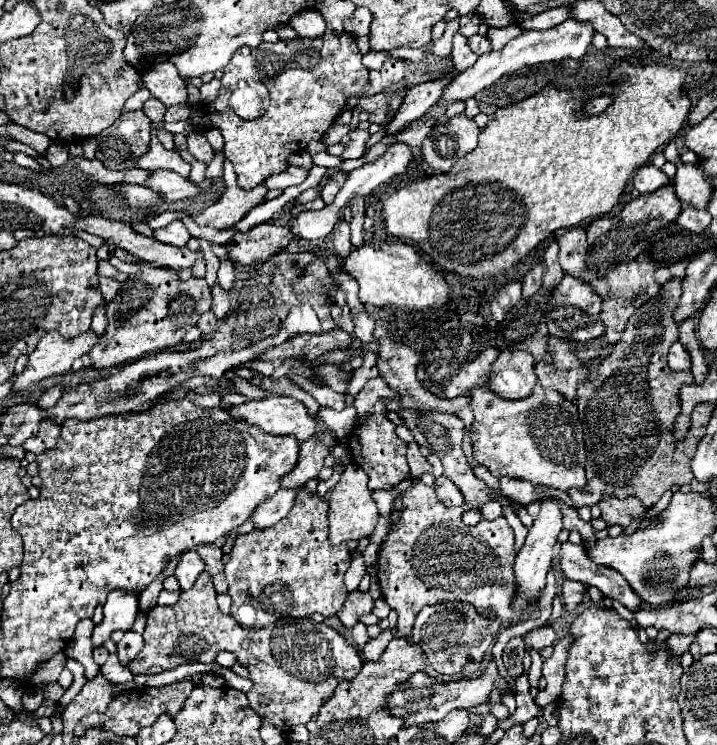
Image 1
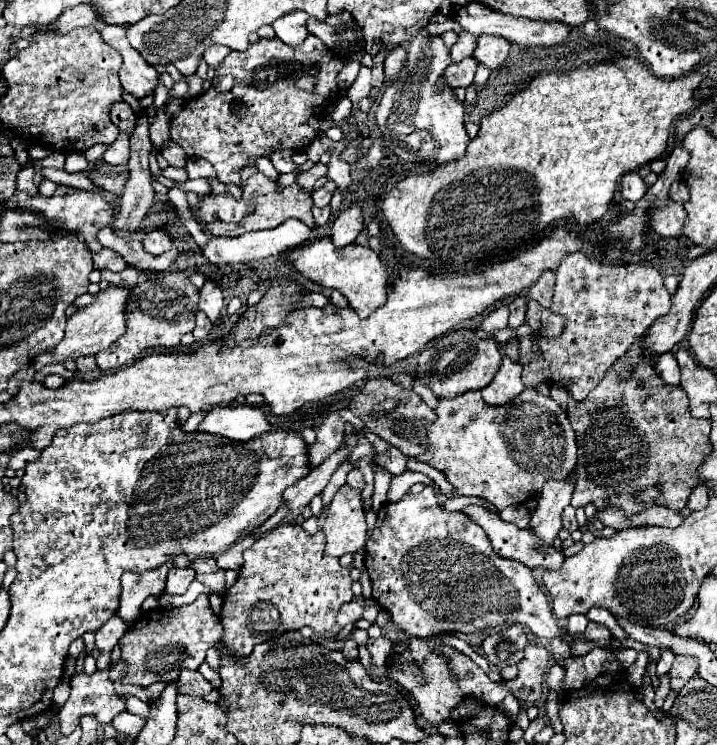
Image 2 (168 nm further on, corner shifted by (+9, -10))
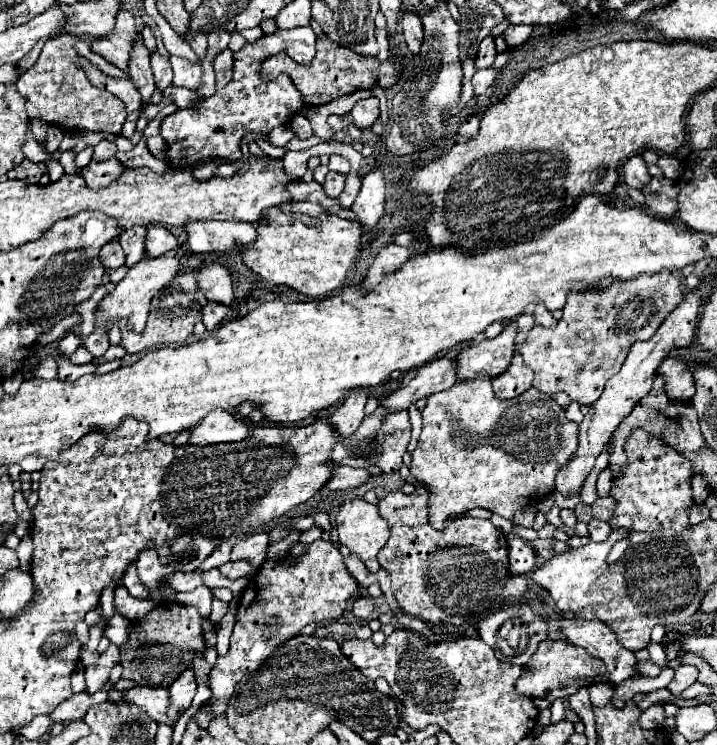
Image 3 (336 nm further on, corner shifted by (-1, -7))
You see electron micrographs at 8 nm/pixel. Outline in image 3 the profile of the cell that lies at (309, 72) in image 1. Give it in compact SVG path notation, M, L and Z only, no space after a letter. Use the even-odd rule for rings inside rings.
M236 53L234 79L222 91L210 99L198 101L194 107L178 109L162 119L160 137L168 147L166 161L172 167L194 167L204 157L226 157L230 161L240 161L240 139L244 135L270 133L274 127L288 123L302 103L302 95L288 75L280 75L276 81L266 83L260 79L258 69L242 71L240 57Z

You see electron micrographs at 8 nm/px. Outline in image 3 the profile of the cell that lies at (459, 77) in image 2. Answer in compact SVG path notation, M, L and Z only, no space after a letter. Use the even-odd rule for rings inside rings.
M486 35L484 41L480 43L480 51L478 51L478 57L476 57L476 69L486 69L494 63L496 59L496 45L494 45L494 37L492 35Z

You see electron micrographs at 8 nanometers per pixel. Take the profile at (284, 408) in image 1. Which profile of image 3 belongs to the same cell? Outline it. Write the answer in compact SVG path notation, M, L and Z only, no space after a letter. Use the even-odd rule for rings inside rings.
M210 411L200 423L196 423L190 429L190 445L196 447L206 447L206 445L216 445L216 443L232 443L232 441L242 441L248 435L248 421L238 419L230 411Z

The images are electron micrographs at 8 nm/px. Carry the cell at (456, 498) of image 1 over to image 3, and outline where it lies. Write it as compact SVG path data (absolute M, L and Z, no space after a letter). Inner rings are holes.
M510 539L508 541L508 557L510 557L510 571L516 575L530 573L536 567L536 553L530 545L526 545L522 539Z

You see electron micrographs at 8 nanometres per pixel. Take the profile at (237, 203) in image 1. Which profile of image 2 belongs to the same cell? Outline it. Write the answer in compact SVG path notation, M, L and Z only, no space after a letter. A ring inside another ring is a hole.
M256 172L248 178L246 186L244 186L244 202L246 204L254 204L254 210L242 220L242 222L236 222L236 224L226 224L226 222L210 222L210 226L206 226L206 230L212 234L212 236L240 236L244 232L250 232L250 230L266 230L266 228L276 228L280 226L284 220L288 218L298 218L302 222L306 222L306 226L314 228L314 218L312 218L312 198L308 192L300 190L296 184L284 188L284 192L278 192L276 190L276 182L266 178L264 174Z

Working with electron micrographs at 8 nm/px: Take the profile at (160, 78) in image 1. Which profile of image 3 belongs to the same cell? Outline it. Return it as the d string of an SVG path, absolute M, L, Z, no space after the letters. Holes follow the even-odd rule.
M120 9L116 15L116 25L112 33L94 39L94 43L90 45L90 51L104 57L114 67L128 71L128 57L136 35L138 31L136 31L136 21L132 13L126 9Z

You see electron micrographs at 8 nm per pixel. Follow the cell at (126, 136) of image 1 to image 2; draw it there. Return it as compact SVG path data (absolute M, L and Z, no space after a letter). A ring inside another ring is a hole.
M116 102L110 110L110 118L112 122L126 134L132 134L134 132L134 126L136 126L136 116L130 108L128 102Z

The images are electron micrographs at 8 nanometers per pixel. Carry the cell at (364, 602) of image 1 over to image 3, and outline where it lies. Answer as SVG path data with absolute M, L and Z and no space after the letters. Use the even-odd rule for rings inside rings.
M358 597L356 603L354 603L354 609L352 613L358 617L358 619L368 619L374 611L374 599L372 597Z

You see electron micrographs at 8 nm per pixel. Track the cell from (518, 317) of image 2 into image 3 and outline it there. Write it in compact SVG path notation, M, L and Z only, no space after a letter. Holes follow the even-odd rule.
M520 315L520 317L516 319L516 323L518 323L516 343L522 343L522 341L524 341L524 337L528 335L528 331L534 327L534 317L532 317L532 315Z

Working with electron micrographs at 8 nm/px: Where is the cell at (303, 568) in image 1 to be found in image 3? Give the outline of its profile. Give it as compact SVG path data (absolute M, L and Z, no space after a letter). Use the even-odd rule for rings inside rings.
M322 539L314 541L312 545L294 543L290 555L298 557L294 565L268 559L254 577L258 597L248 609L238 609L236 627L230 637L230 649L224 657L216 659L210 671L208 687L212 689L212 697L206 703L210 711L200 711L194 717L194 721L202 729L208 727L214 715L222 715L226 711L228 699L234 693L234 685L244 675L256 671L268 659L274 647L292 639L308 623L330 625L332 621L338 621L344 615L344 609L352 599L352 595L356 595L358 583L344 567L342 563L344 557L340 555L334 543Z

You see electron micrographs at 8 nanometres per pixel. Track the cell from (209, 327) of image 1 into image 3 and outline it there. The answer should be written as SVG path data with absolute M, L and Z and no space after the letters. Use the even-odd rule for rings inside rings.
M206 303L204 309L202 309L202 319L204 319L204 325L208 331L214 331L222 319L226 317L226 313L230 311L230 307L226 305L220 305L220 303Z

